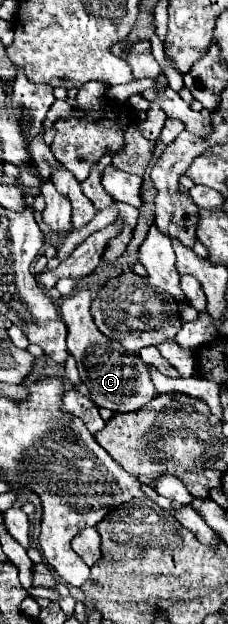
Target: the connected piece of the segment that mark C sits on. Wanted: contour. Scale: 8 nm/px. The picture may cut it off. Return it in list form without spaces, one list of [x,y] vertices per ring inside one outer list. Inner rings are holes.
[[[86,285],[76,287],[60,303],[60,313],[68,327],[68,351],[70,355],[74,355],[80,379],[88,387],[96,407],[106,407],[106,409],[112,409],[114,413],[138,411],[150,399],[154,399],[158,391],[152,385],[146,363],[138,355],[126,351],[118,341],[104,337],[94,325],[92,315],[90,315],[90,305],[96,293],[98,293],[96,287],[86,287]]]

